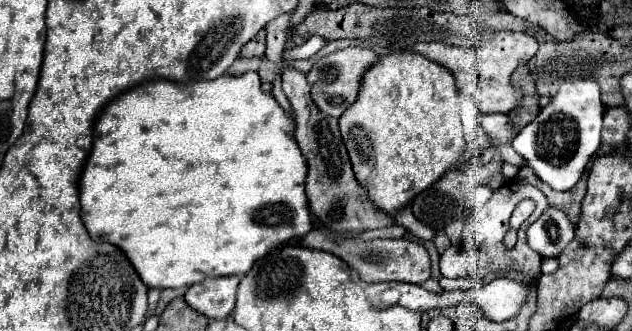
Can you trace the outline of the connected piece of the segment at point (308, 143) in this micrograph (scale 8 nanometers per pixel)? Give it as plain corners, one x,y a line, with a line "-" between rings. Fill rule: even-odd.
291,67
283,71
283,91
293,107
293,123
295,123
295,141
307,159
307,179
305,191
315,219
337,233
363,233
367,229
381,229
393,223
391,217
379,213
379,209
369,201
365,189
353,175
347,151
341,141
339,121
329,117
317,109
311,99
311,85
305,73
299,73

